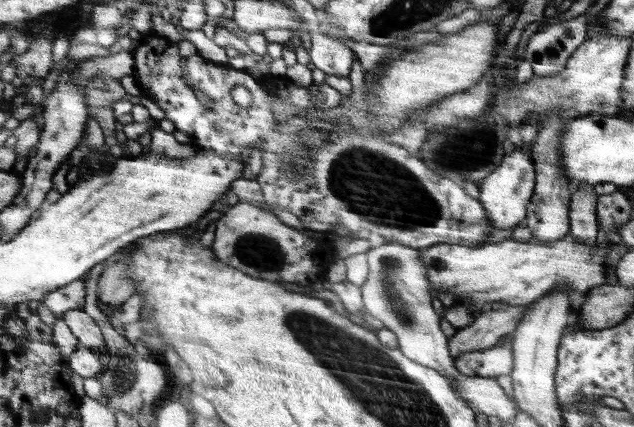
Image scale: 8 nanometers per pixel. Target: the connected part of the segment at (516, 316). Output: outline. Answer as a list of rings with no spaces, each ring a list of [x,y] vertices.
[[[508,305],[505,310],[480,312],[475,322],[456,330],[448,339],[449,356],[454,359],[462,354],[494,347],[501,336],[515,330],[528,305]]]

